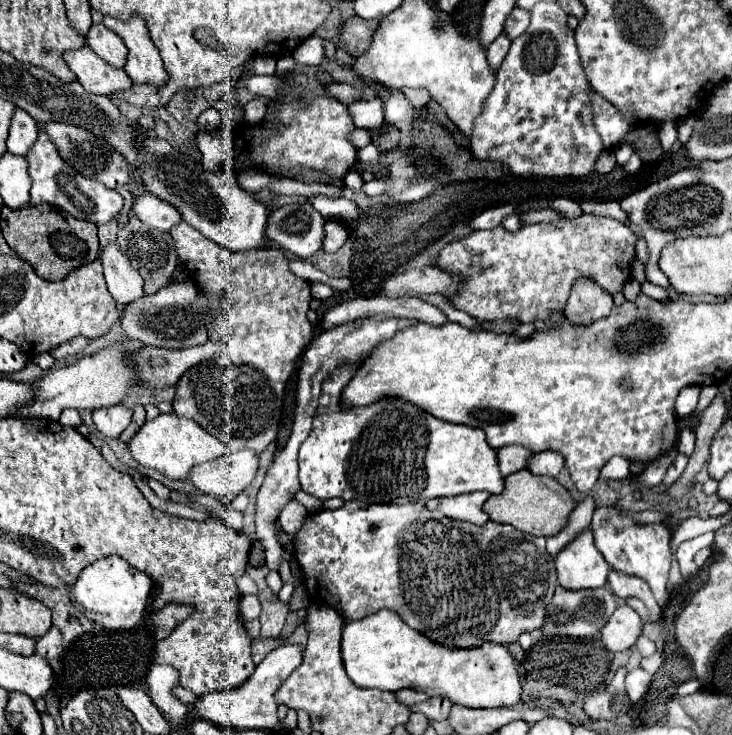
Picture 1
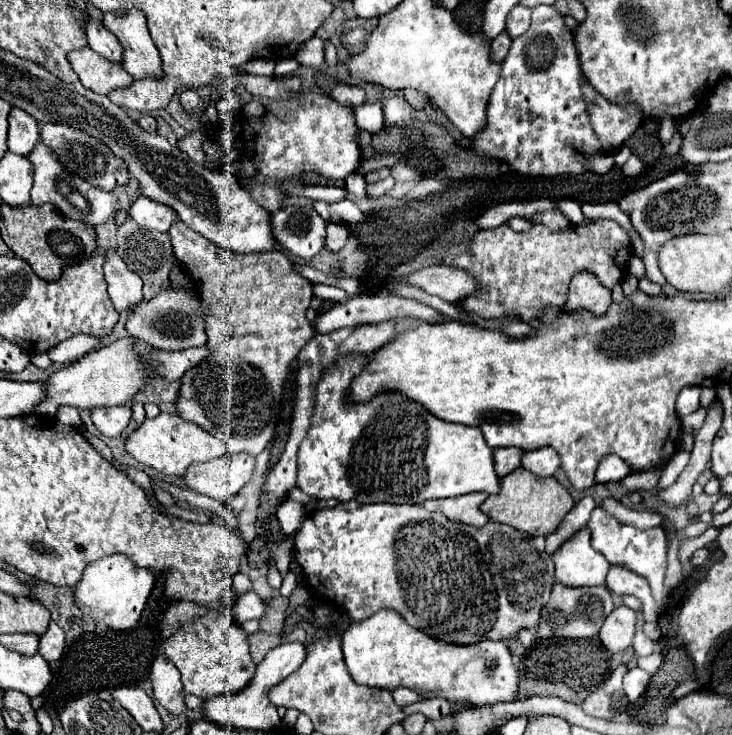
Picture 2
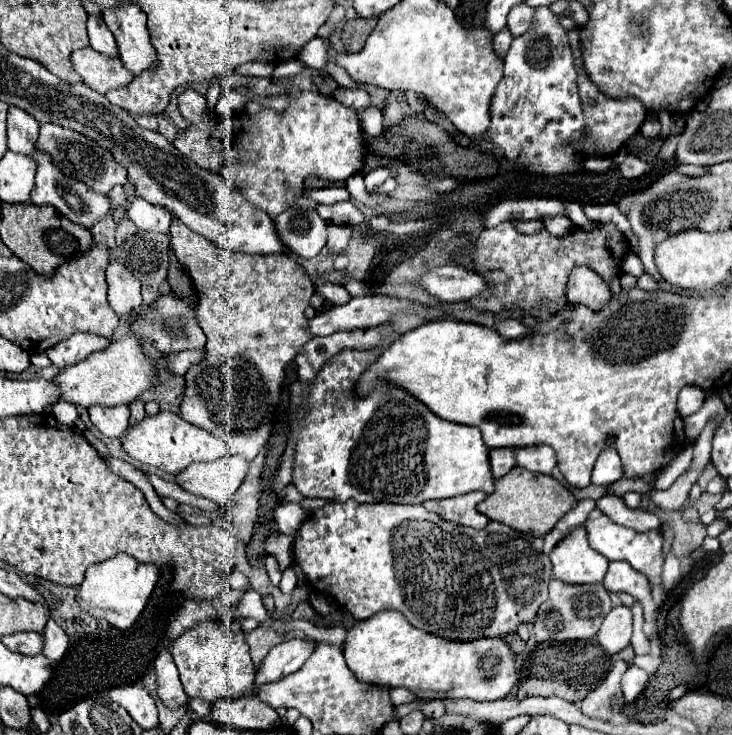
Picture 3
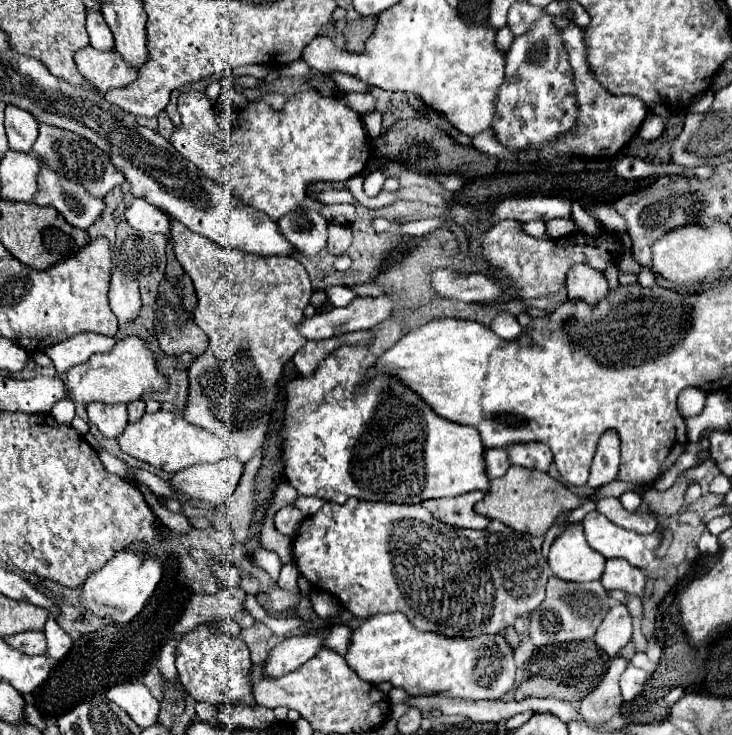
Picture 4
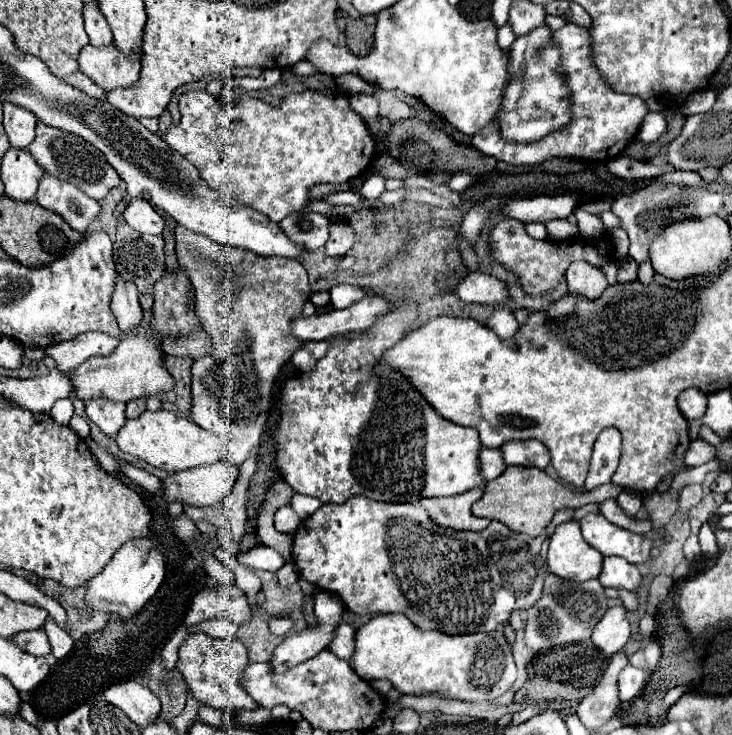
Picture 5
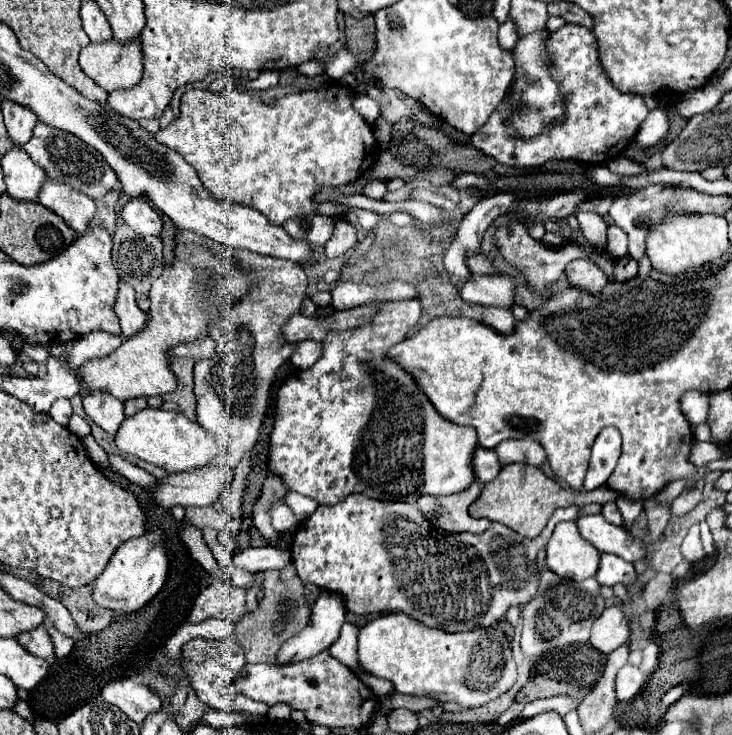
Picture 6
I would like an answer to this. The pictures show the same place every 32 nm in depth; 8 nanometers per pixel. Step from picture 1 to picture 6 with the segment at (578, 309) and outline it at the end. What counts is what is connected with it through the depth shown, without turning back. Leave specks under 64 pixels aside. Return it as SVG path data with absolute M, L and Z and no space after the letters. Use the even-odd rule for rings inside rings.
M584 258L570 262L566 268L566 276L568 276L570 288L590 292L592 296L596 296L608 284L606 274L594 262L584 260Z

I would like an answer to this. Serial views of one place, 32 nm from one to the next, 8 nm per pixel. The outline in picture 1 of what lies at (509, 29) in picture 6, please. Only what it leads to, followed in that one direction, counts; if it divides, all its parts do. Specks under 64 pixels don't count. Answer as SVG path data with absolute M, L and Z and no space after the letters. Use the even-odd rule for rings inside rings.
M500 34L500 36L490 44L490 48L488 48L488 52L486 52L486 58L488 58L488 64L490 64L494 70L502 64L508 48L510 48L510 40L508 40L506 34Z

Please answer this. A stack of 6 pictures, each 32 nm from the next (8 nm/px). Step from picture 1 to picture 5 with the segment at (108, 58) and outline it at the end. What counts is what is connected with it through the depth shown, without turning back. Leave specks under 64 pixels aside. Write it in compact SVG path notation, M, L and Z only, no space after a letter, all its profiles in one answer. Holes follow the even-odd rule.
M96 4L84 6L84 24L86 24L86 32L90 36L92 46L108 46L114 42L108 22L104 20L104 16Z

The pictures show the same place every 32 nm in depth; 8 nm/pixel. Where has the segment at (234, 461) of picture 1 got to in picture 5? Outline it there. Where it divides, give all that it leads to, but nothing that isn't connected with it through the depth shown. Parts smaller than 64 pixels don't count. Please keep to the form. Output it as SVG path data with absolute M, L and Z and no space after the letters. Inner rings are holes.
M220 460L216 464L188 468L170 474L164 480L166 502L182 502L192 506L218 506L238 480L238 464Z

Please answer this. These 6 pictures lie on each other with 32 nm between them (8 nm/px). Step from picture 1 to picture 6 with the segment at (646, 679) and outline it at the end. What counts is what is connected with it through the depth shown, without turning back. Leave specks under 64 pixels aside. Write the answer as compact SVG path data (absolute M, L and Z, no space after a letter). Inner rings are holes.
M626 664L616 676L616 696L618 700L632 700L644 686L646 676L632 664Z

